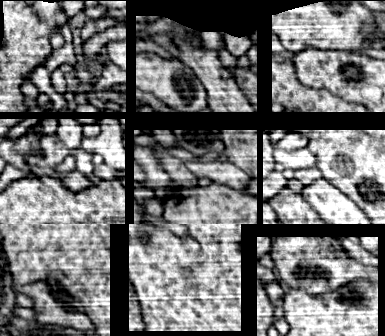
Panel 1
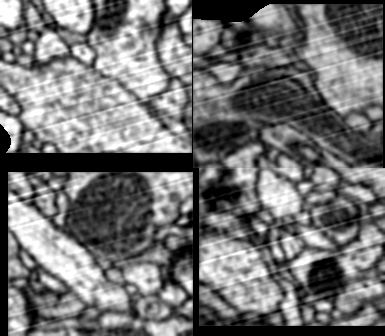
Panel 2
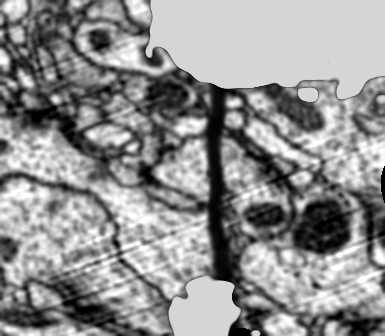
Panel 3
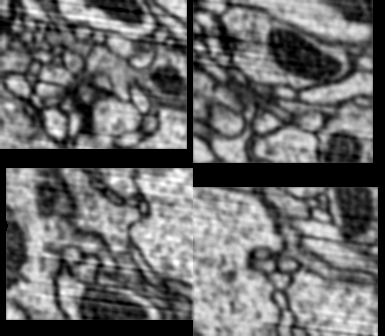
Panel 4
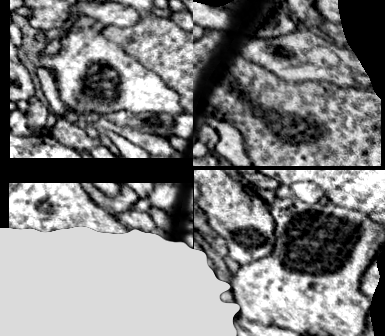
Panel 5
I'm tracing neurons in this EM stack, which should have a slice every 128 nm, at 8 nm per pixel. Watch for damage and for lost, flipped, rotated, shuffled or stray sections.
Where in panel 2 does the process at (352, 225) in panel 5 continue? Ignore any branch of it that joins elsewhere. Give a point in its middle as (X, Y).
(351, 299)

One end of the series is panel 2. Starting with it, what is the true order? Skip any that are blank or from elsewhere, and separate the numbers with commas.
2, 4, 1, 3, 5

